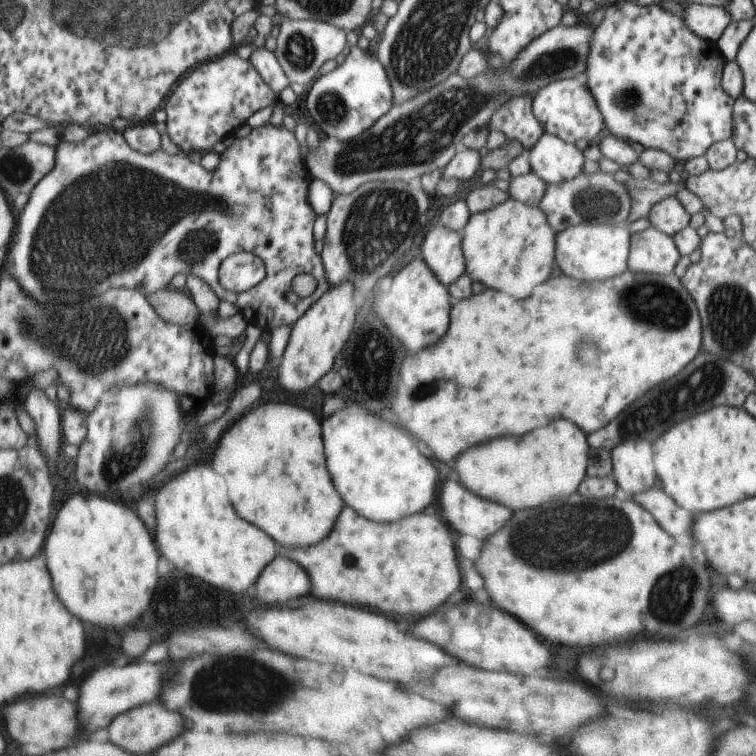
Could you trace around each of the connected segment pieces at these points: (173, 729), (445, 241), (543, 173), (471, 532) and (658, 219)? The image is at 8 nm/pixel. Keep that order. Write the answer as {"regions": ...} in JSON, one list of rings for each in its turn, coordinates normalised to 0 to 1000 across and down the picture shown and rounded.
{"regions":[[[[213,929],[192,931],[187,937],[179,937],[176,942],[165,942],[165,947],[157,947],[155,955],[149,955],[144,963],[147,979],[152,984],[160,984],[168,995],[181,995],[181,997],[187,997],[187,995],[200,997],[200,995],[210,992],[226,976],[239,974],[242,966],[245,966],[245,950],[237,942],[226,942]]],[[[581,294],[562,310],[557,339],[566,354],[589,377],[597,376],[616,360],[610,332],[610,310]]],[[[721,175],[698,201],[704,226],[721,245],[737,245],[761,237],[769,228],[769,201],[739,181]]],[[[597,635],[589,638],[589,646],[583,646],[581,667],[589,688],[599,693],[599,701],[626,712],[631,704],[634,714],[655,706],[676,685],[676,675],[668,669],[631,657]]],[[[884,261],[869,267],[860,279],[860,300],[881,312],[893,312],[896,307],[910,300],[913,286],[893,261]]]]}

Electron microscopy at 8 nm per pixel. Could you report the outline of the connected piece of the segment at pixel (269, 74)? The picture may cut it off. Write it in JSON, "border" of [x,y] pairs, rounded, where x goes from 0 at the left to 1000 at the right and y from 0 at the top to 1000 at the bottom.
{"border":[[[336,63],[329,79],[340,94],[348,101],[349,106],[360,114],[364,123],[370,123],[382,115],[384,104],[377,93],[372,89],[369,79],[362,69],[347,63]]]}

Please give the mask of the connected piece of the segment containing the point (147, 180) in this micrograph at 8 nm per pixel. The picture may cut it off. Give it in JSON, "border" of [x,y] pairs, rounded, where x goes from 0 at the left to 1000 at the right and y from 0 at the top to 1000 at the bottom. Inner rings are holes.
{"border":[[[356,161],[321,180],[312,180],[310,188],[311,190],[307,190],[292,204],[294,214],[290,222],[284,228],[275,228],[266,214],[263,217],[253,214],[253,209],[242,200],[230,206],[224,206],[216,198],[197,205],[183,201],[169,190],[163,173],[153,173],[148,169],[126,171],[120,175],[119,183],[107,189],[94,189],[89,185],[82,185],[75,194],[74,217],[70,226],[65,228],[65,231],[60,233],[60,237],[54,238],[53,243],[49,243],[32,278],[25,284],[22,311],[17,315],[17,328],[15,328],[12,349],[9,349],[15,365],[22,365],[22,370],[32,378],[34,386],[41,386],[49,397],[57,397],[57,399],[65,399],[65,397],[97,399],[99,397],[99,399],[104,399],[104,397],[110,397],[115,392],[131,392],[131,389],[136,389],[142,384],[159,380],[184,382],[197,390],[225,381],[226,370],[231,368],[233,362],[257,364],[274,373],[294,399],[311,402],[323,417],[328,429],[341,433],[347,439],[360,440],[364,434],[372,431],[390,431],[438,381],[434,373],[430,372],[429,341],[425,335],[422,336],[417,331],[419,323],[417,323],[418,310],[415,307],[421,286],[415,280],[409,263],[410,243],[414,237],[405,222],[403,209],[398,206],[396,185],[390,183],[389,175],[377,172],[374,167],[364,168]],[[320,332],[343,339],[351,347],[353,364],[333,384],[313,388],[303,385],[300,378],[294,374],[291,370],[291,356],[299,343]],[[396,362],[410,362],[419,370],[418,382],[410,393],[396,394],[393,386],[388,384],[388,370]]]}

